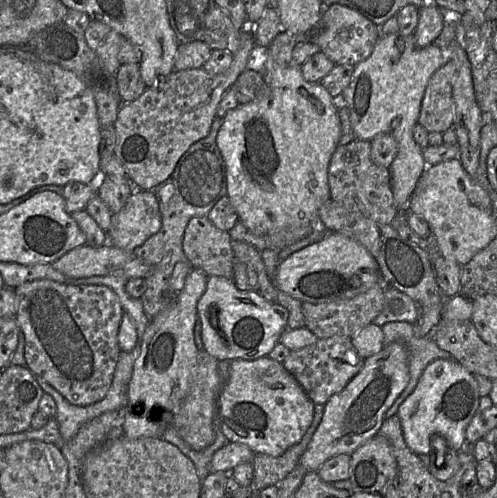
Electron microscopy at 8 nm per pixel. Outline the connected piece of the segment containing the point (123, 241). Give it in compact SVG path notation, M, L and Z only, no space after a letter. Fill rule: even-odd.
M136 190L124 207L111 216L107 231L108 242L132 252L157 233L162 219L157 198L152 190Z

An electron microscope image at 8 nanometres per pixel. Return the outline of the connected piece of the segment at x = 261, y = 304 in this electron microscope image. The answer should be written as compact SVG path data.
M210 276L197 303L203 349L218 361L256 360L267 356L287 329L288 312L279 303L269 302L258 291L239 290L232 278Z

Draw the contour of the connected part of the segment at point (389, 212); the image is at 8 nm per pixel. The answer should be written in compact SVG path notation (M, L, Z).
M354 140L338 146L333 153L328 168L328 183L331 198L365 217L390 224L398 212L391 188L389 168L374 164L370 157L371 141Z

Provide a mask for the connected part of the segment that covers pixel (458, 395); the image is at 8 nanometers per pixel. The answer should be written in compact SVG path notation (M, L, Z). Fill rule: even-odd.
M434 360L424 369L414 391L397 411L406 445L416 455L429 455L432 438L439 436L434 454L443 456L449 449L462 450L467 444L465 430L477 413L479 400L478 383L472 373L455 360Z

